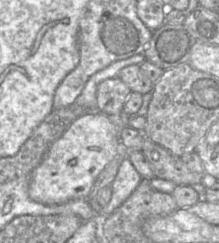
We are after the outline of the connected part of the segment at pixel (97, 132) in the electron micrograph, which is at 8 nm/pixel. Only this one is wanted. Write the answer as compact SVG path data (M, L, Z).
M101 112L84 114L71 123L31 172L28 195L33 201L46 205L86 199L99 173L121 150L123 144L108 115Z

